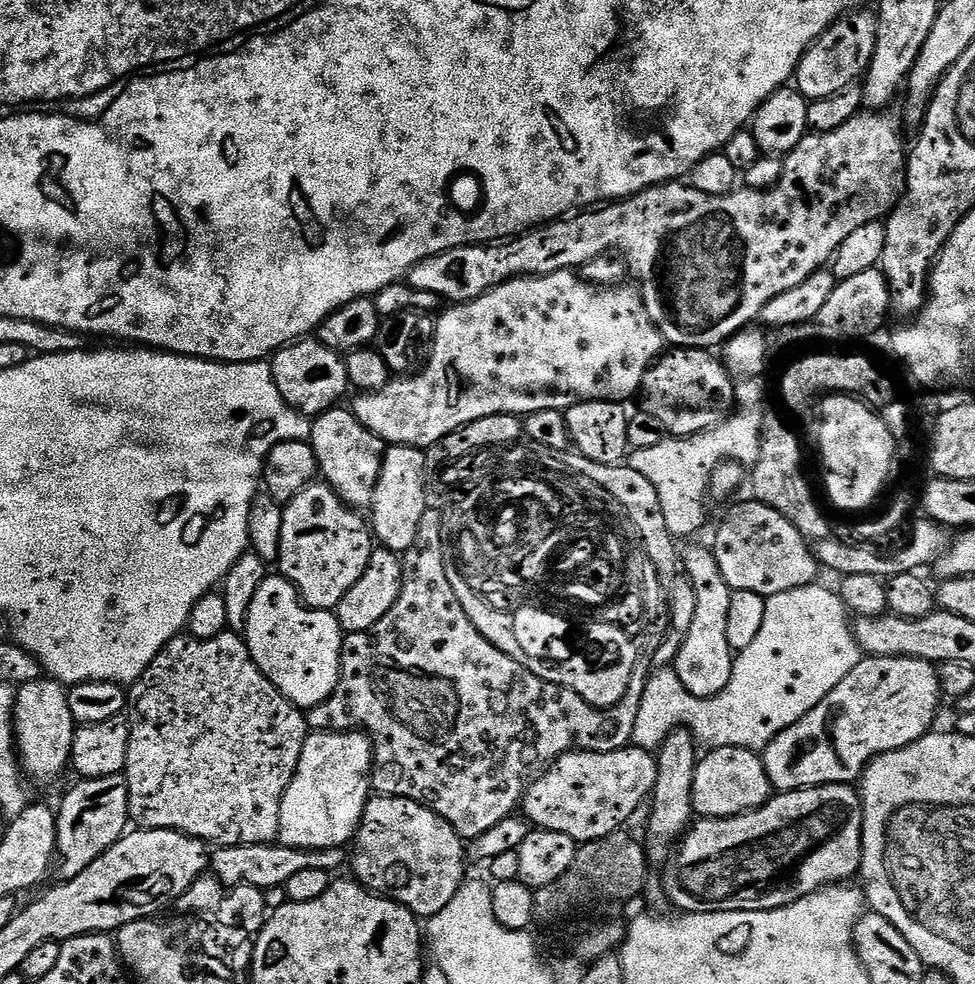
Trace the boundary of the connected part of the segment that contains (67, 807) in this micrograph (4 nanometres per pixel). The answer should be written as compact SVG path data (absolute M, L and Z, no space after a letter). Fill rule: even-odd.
M110 774L106 778L81 779L76 783L80 784L65 794L56 812L56 851L60 859L58 872L60 868L61 881L82 874L86 866L102 858L102 854L113 848L130 828L127 775Z

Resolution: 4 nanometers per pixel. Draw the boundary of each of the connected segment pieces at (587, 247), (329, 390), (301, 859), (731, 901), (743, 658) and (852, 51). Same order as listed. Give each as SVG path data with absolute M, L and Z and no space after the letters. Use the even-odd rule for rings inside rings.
M864 110L851 116L846 122L842 122L842 126L838 126L836 130L830 130L829 132L809 131L808 135L802 138L802 142L798 142L796 149L783 157L784 172L772 187L765 187L761 190L759 187L744 186L737 191L728 193L726 196L711 196L710 194L702 194L698 189L684 182L658 184L655 188L647 188L644 192L638 193L637 196L628 197L627 200L612 202L607 206L597 207L595 210L581 211L584 212L581 216L573 215L571 218L551 221L517 235L515 238L505 239L503 242L461 244L445 252L439 252L415 264L408 271L406 283L409 288L416 288L419 292L429 292L443 298L445 301L463 302L478 298L489 292L491 288L497 288L500 284L506 283L507 280L515 280L522 276L545 276L551 272L576 270L585 264L589 264L594 258L611 253L613 250L617 253L628 252L628 260L626 259L627 271L630 276L637 280L635 283L638 285L641 298L644 299L646 310L658 326L660 333L664 335L665 341L680 350L689 348L715 349L715 344L717 346L723 345L731 340L736 333L741 332L743 328L759 321L763 308L767 306L771 299L784 294L788 290L794 290L794 286L806 282L806 278L810 278L810 274L821 271L835 256L838 246L842 246L842 242L846 242L846 238L850 238L850 234L854 234L854 230L858 230L858 226L866 226L866 222L874 222L875 220L883 221L888 213L896 207L898 199L896 175L899 172L901 175L906 168L906 144L904 148L904 136L900 133L901 117L899 115L896 115L897 117L891 116L890 113L891 111L888 110Z
M301 338L275 353L271 357L272 373L274 374L274 382L278 386L278 390L283 394L284 399L294 408L299 408L305 416L315 418L323 412L327 412L329 408L335 408L341 403L340 400L347 392L350 392L348 382L348 371L344 365L345 357L341 353L330 350L324 344L321 344L316 338Z
M279 842L271 844L239 844L233 848L217 847L210 856L210 868L217 880L225 886L248 884L261 890L274 886L287 886L290 878L302 870L326 870L335 873L335 868L346 864L344 848L306 850L291 848Z
M827 784L797 792L781 792L753 812L721 820L697 819L667 861L663 895L666 900L668 896L669 902L676 907L673 909L681 913L761 912L793 904L798 898L829 884L851 881L851 876L859 873L863 825L860 794L851 784Z
M819 583L807 584L796 590L786 590L777 596L767 597L766 618L762 622L762 631L758 638L746 646L732 661L732 673L730 682L719 692L717 696L711 696L705 700L699 700L697 696L686 695L682 682L674 670L656 670L649 675L648 685L642 694L642 707L638 709L638 718L634 721L634 734L632 744L637 748L647 748L649 750L659 750L662 742L675 728L687 728L692 736L705 749L714 748L750 748L753 750L763 750L768 743L782 734L794 722L798 722L858 662L862 659L862 653L856 635L852 632L850 623L850 613L844 607L839 595L828 588L820 588Z
M857 10L835 20L823 34L802 54L800 65L796 67L794 87L805 100L830 98L846 86L857 83L867 72L870 58L874 58L874 42L878 42L878 22L876 12Z

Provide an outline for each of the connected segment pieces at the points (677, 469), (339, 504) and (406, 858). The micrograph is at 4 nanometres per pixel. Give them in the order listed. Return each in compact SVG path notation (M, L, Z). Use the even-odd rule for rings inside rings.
M744 378L736 384L736 407L731 416L715 424L713 428L702 430L693 436L672 436L663 438L656 446L635 450L627 457L626 462L638 474L643 474L658 490L658 498L662 502L662 515L666 517L666 530L677 538L692 536L704 524L704 502L709 499L711 475L718 466L728 461L736 461L743 466L751 466L758 462L758 454L762 446L762 422L766 405L764 405L764 384L760 378Z
M327 482L309 484L283 510L279 575L290 581L308 607L334 610L370 562L374 536L365 517L349 508Z
M373 795L356 829L355 844L356 853L350 856L350 868L352 864L356 871L355 879L369 892L404 904L417 918L430 918L438 914L438 910L443 910L450 903L450 898L458 894L466 879L466 842L454 830L454 826L446 822L446 818L434 814L427 804L419 804L401 796Z

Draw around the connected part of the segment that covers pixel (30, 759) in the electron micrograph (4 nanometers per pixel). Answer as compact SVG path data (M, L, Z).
M51 678L19 685L12 723L20 767L29 777L52 780L62 775L64 768L66 772L72 759L72 743L78 725L70 714L68 688L65 685Z

